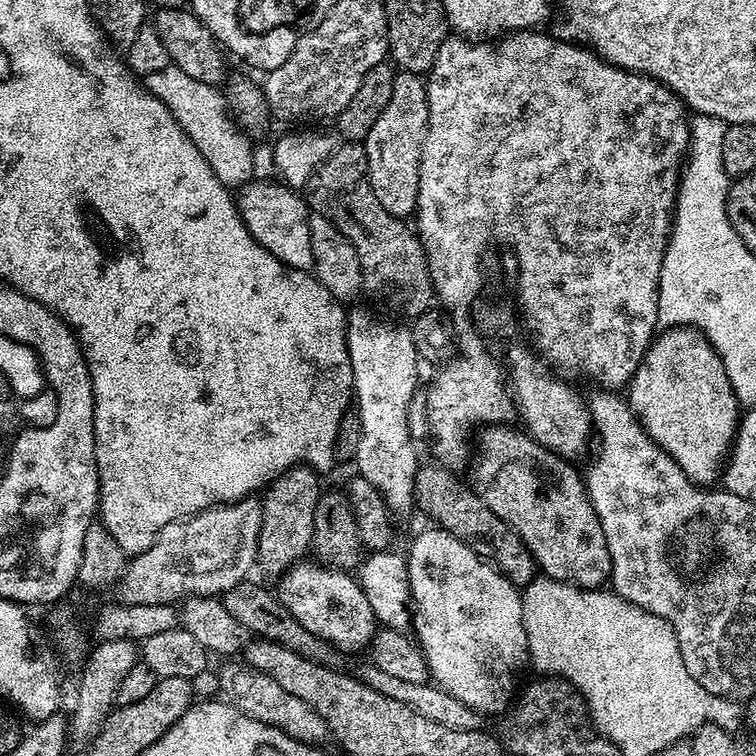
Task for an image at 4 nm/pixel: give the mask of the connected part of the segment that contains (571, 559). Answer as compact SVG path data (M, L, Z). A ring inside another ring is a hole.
M484 426L479 429L480 441L477 444L475 441L474 459L470 464L470 468L473 468L471 491L482 502L486 502L486 506L490 506L490 510L494 510L494 514L505 520L509 529L520 537L543 575L575 584L577 588L599 589L603 585L600 583L609 579L612 563L608 558L608 547L600 523L594 514L592 503L588 501L581 473L576 473L567 459L561 459L543 448L523 431L515 432L508 427L512 426Z

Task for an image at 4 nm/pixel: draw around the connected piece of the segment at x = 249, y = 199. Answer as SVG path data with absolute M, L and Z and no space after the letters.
M249 182L239 189L238 207L244 225L250 230L252 237L287 268L311 271L315 264L313 248L310 246L309 209L292 188L280 182L270 183L272 182Z

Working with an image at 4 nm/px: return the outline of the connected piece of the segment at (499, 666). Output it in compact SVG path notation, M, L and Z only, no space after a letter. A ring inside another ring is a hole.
M431 527L418 533L406 551L410 632L424 656L431 683L466 707L489 718L495 712L503 713L513 703L518 688L516 675L528 660L521 589L483 559L473 545L464 543L459 536L450 534L445 528Z

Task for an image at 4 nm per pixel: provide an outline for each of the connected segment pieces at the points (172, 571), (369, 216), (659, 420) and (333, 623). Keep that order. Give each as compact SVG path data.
M256 498L217 504L186 520L174 520L156 533L156 541L148 548L148 556L138 554L140 560L148 564L148 576L140 576L136 564L129 559L119 581L128 592L140 592L145 604L175 605L190 596L219 597L236 584L247 581L248 571L257 567L261 520L262 504Z
M344 142L336 147L313 170L302 192L307 207L315 215L326 217L346 237L350 246L354 246L360 267L360 286L363 295L373 300L373 305L381 304L407 318L415 318L433 307L432 275L428 273L424 247L409 229L409 233L404 229L405 221L401 217L391 216L378 206L378 198L374 198L374 190L368 181L363 143Z
M664 328L659 335L653 339L648 345L648 349L644 352L644 357L640 359L640 364L636 368L636 372L632 375L630 383L626 388L626 399L628 401L628 409L636 415L636 420L644 428L645 434L657 444L667 456L672 459L681 471L684 472L689 482L696 486L712 486L717 483L718 477L722 472L722 461L725 459L726 453L729 451L730 445L734 439L735 429L738 422L738 401L736 395L732 393L732 384L728 381L728 375L724 373L719 357L715 351L702 339L701 333L695 329L687 328Z
M297 562L279 577L280 592L278 599L290 615L310 630L318 638L322 638L341 653L356 652L371 641L378 628L374 610L370 610L370 602L366 602L366 594L360 589L360 581L355 575L319 562L303 564Z

